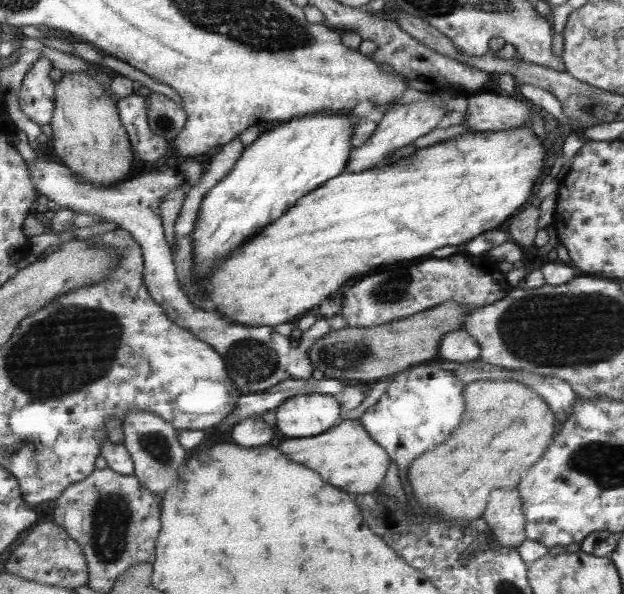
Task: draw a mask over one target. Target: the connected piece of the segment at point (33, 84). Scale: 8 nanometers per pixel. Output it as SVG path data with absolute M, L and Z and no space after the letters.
M44 54L41 56L25 76L18 94L22 112L39 126L51 125L56 109L56 84L49 76L53 62Z

